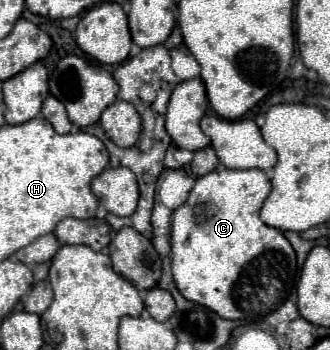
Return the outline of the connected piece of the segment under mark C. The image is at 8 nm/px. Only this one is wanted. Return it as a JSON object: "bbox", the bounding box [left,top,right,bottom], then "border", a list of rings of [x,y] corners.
{"bbox":[170,168,298,320],"border":[[[216,168],[212,170],[210,174],[206,176],[200,176],[196,180],[196,186],[192,188],[190,192],[190,198],[178,208],[174,210],[172,214],[172,232],[170,232],[170,244],[172,244],[172,276],[174,276],[174,282],[176,282],[176,288],[180,290],[180,294],[186,298],[186,300],[192,300],[192,302],[198,302],[210,310],[214,310],[218,316],[222,318],[228,318],[228,320],[264,320],[270,312],[274,312],[290,294],[292,290],[296,288],[294,284],[298,282],[298,266],[296,266],[296,254],[294,254],[294,248],[290,246],[290,242],[284,238],[284,234],[278,230],[278,228],[272,228],[272,226],[266,226],[262,220],[260,220],[260,208],[264,204],[264,200],[268,198],[270,194],[270,180],[266,176],[264,170],[230,170],[230,168]]]}

